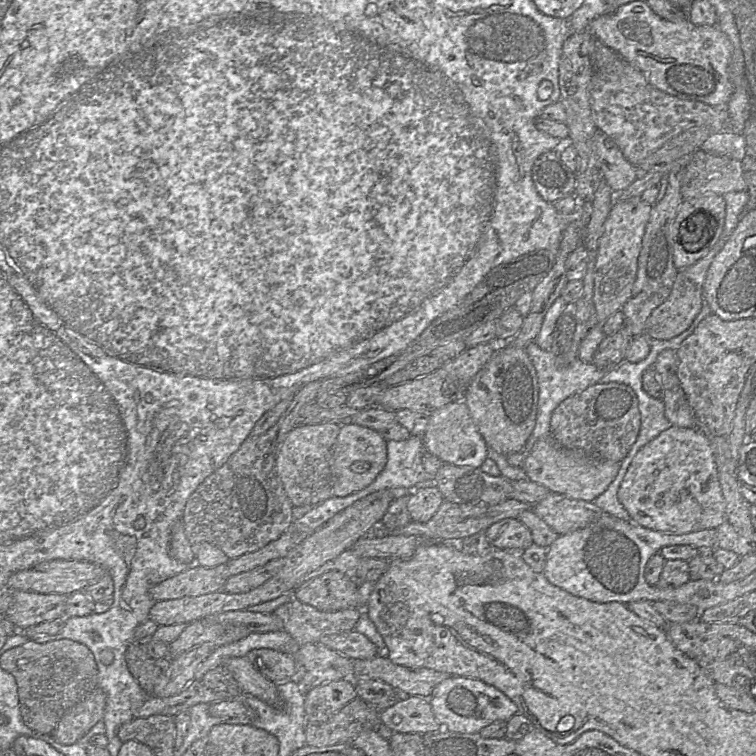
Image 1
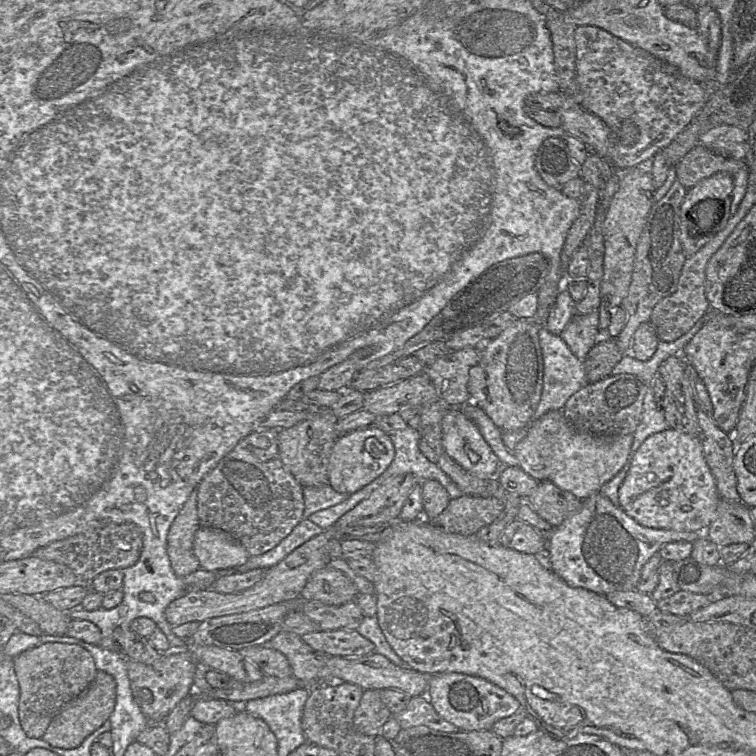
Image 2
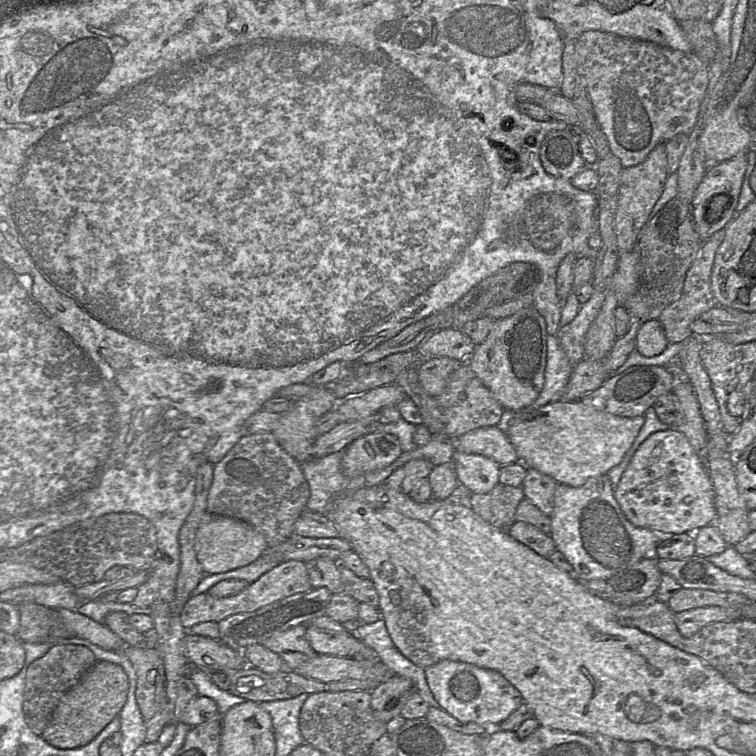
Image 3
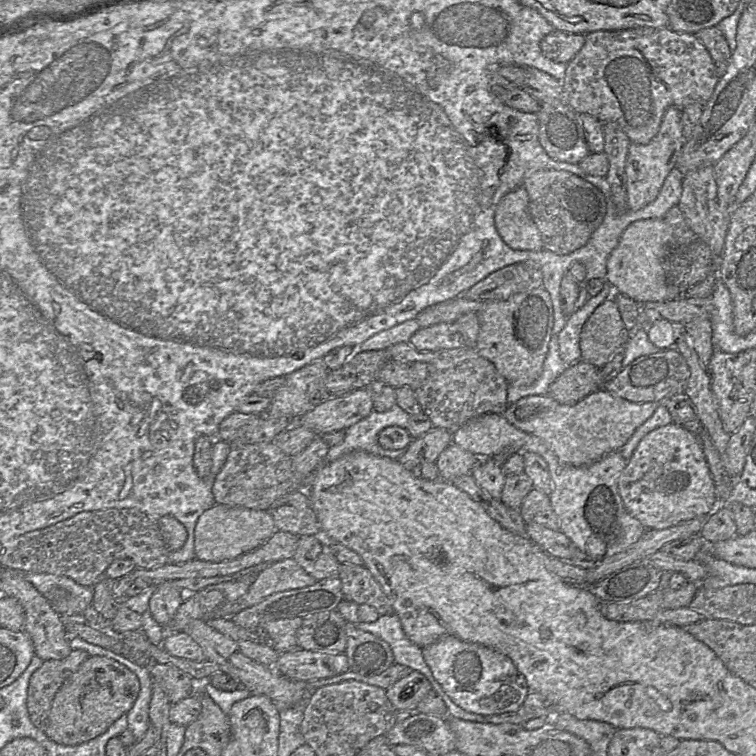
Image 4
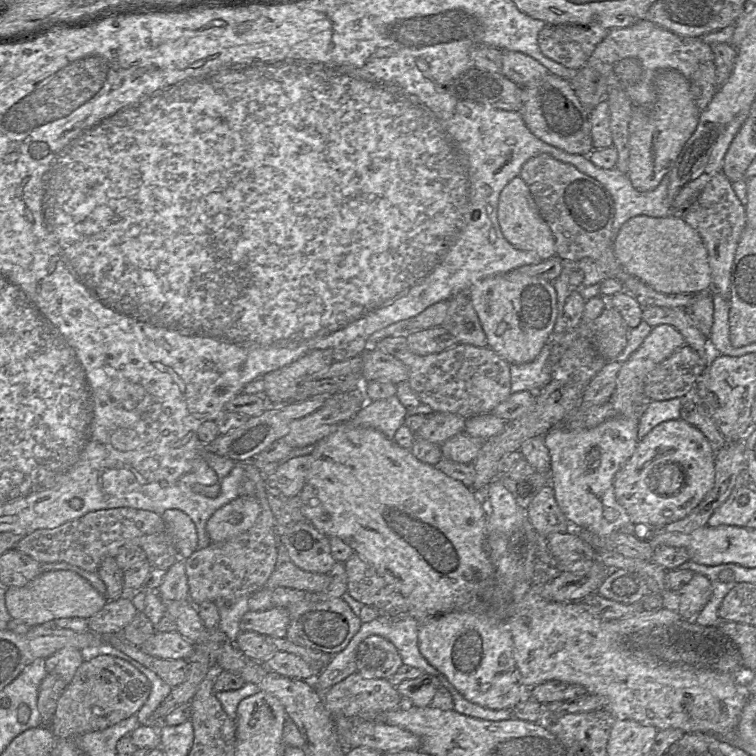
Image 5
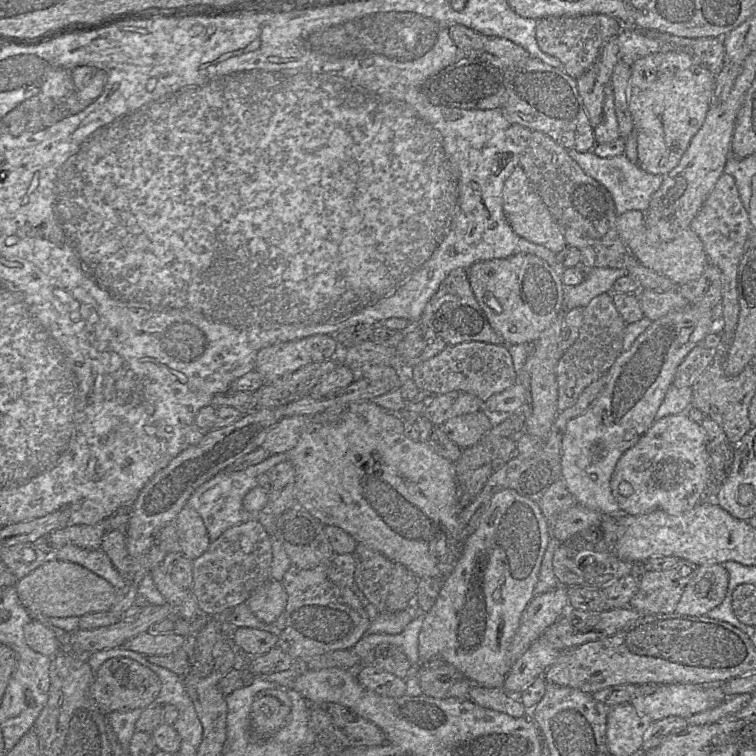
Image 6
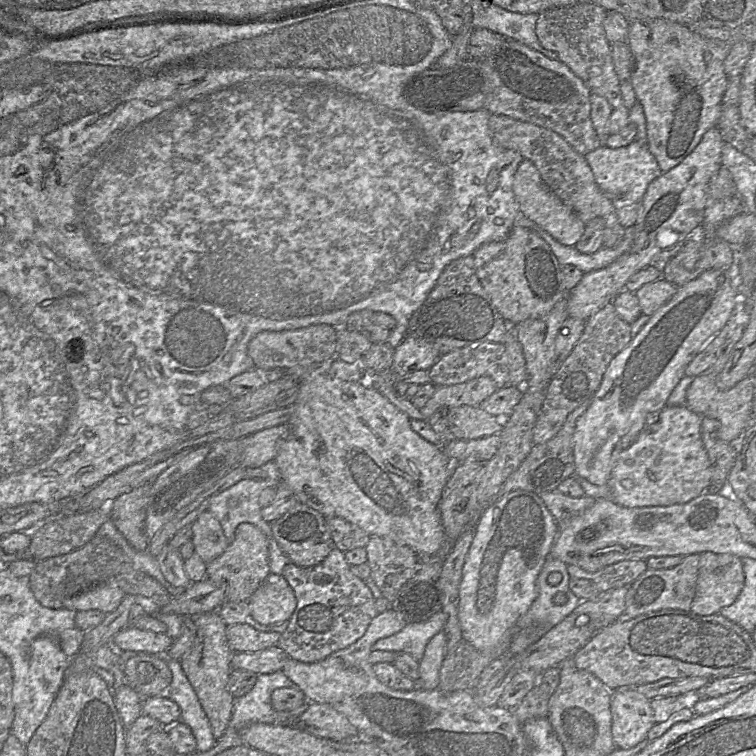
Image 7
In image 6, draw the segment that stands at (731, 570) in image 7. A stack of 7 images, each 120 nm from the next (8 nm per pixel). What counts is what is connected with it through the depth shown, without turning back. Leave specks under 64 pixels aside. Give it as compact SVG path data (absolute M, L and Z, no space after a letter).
M722 564L701 565L686 585L675 613L704 616L723 602L729 576Z

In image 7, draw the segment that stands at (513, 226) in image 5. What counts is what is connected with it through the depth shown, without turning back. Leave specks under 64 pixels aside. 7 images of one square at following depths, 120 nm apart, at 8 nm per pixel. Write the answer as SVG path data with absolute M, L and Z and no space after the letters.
M523 160L519 164L514 174L513 193L522 216L532 221L542 231L549 233L561 244L575 246L582 237L586 225L569 206L546 187L538 169L531 161Z

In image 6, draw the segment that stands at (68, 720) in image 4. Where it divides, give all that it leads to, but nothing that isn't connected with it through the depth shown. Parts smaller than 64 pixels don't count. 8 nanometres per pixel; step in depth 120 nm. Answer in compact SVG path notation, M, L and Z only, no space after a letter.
M127 657L106 660L94 673L89 693L100 711L109 715L114 711L129 711L150 707L161 688L159 677L149 668Z

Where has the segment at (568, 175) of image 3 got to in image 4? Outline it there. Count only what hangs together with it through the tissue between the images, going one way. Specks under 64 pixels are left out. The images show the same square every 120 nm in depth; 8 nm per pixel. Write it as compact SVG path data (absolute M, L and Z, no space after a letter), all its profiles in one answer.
M566 100L542 104L536 114L538 140L549 157L579 164L590 154L581 115Z

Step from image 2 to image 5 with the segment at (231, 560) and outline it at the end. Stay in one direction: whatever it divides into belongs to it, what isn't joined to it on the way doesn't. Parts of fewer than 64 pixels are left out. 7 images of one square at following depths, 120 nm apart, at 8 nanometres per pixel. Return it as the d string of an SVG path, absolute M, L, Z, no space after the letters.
M235 498L208 519L206 531L211 543L223 542L247 531L255 524L260 513L261 506L256 498Z

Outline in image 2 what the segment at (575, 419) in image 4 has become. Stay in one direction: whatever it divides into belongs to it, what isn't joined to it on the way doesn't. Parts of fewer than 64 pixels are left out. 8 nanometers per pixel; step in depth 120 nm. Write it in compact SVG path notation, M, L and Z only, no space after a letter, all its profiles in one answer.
M554 410L532 424L513 454L519 467L536 481L550 481L561 490L584 500L620 472L627 461L633 438L633 434L598 436L579 432L565 419L562 410Z

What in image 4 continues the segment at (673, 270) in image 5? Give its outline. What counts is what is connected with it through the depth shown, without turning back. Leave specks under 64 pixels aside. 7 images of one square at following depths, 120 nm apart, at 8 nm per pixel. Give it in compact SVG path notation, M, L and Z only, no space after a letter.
M663 219L632 222L608 258L606 282L616 292L631 298L639 305L685 297L685 293L681 293L678 287L667 281L666 258L674 244L674 230Z

